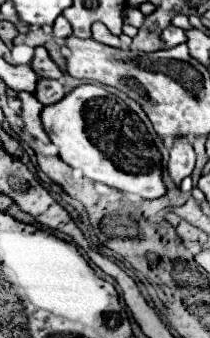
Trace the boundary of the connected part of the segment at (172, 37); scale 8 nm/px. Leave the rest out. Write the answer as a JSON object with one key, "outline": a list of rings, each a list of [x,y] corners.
{"outline":[[[175,26],[165,28],[165,30],[163,30],[163,34],[161,34],[161,38],[163,38],[163,44],[165,44],[167,48],[177,46],[177,44],[183,44],[183,42],[187,40],[185,32],[183,32],[181,28],[175,28]]]}

